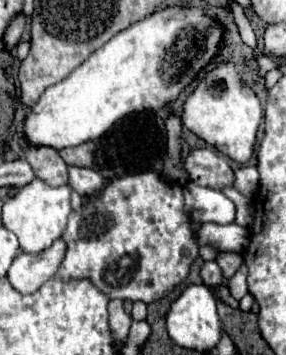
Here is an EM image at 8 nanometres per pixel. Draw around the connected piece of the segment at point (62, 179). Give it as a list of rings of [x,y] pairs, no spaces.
[[[20,139],[20,145],[24,149],[24,157],[30,163],[30,167],[34,169],[36,177],[44,179],[50,185],[64,185],[68,181],[68,171],[66,171],[66,163],[62,161],[62,157],[58,155],[56,149],[52,147],[30,147],[26,145],[24,139]]]

